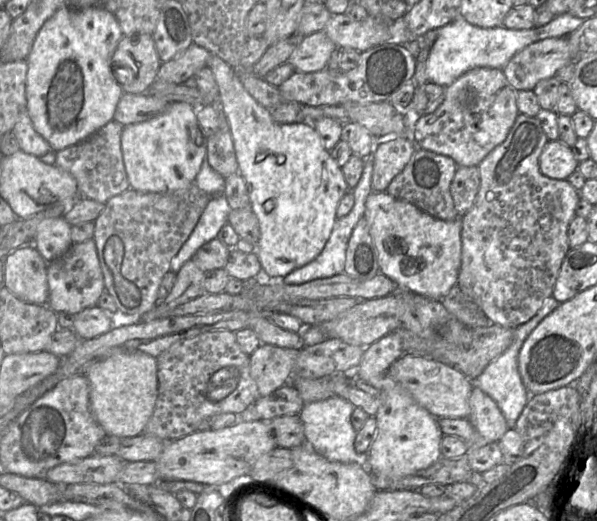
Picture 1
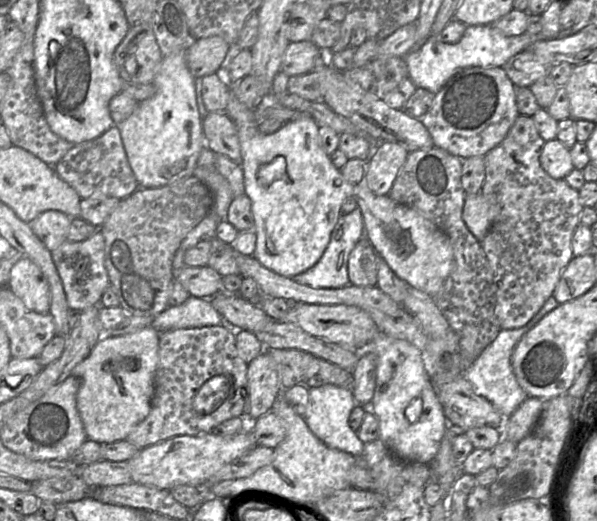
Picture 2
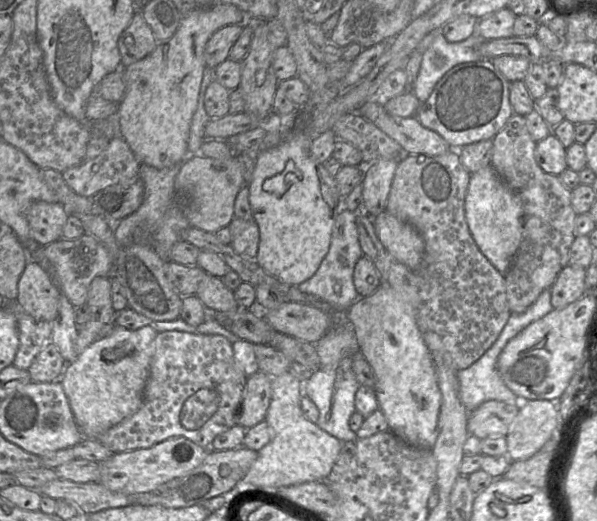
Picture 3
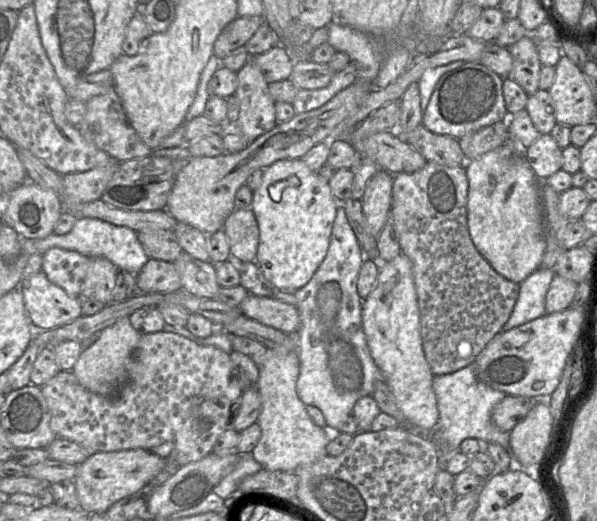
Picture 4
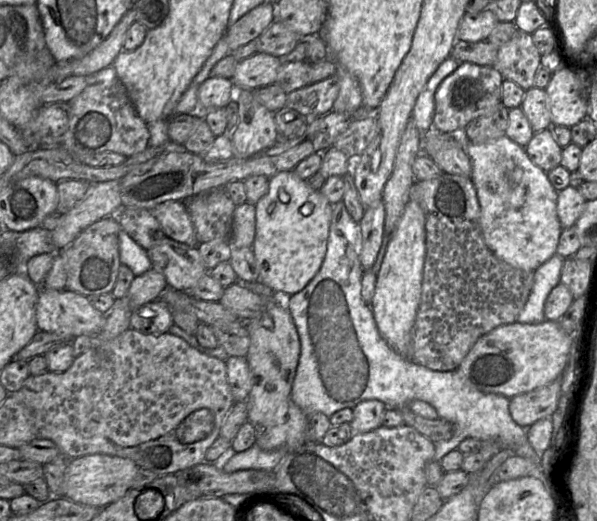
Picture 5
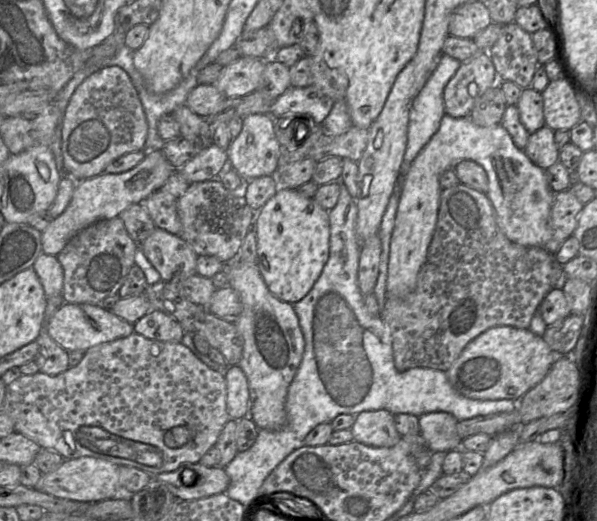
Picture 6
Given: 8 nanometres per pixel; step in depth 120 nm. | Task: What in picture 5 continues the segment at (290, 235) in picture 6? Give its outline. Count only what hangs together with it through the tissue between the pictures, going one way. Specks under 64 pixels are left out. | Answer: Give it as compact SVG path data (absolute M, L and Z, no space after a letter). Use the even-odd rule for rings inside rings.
M289 170L279 172L269 178L269 189L267 194L265 194L254 206L256 209L256 232L252 250L257 263L259 281L270 287L275 292L275 299L285 299L286 304L286 296L294 295L303 290L316 275L324 261L327 252L327 243L332 219L333 205L320 191L312 189L308 185L308 182L306 180L301 179L293 170Z

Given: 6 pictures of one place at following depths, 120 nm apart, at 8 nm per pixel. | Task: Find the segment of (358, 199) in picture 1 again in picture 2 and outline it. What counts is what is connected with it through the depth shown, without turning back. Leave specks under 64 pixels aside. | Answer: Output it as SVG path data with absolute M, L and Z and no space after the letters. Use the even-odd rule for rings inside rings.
M359 207L349 214L342 214L334 227L328 246L320 260L303 273L292 276L294 282L307 285L313 289L336 289L350 284L348 278L349 254L356 244L363 238L363 216Z

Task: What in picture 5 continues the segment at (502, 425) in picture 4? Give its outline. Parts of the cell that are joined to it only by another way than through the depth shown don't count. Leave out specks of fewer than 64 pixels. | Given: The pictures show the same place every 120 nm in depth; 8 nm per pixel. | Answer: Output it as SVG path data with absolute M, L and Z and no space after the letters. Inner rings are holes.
M560 378L533 391L510 399L509 412L521 427L528 428L538 420L551 418L561 393Z

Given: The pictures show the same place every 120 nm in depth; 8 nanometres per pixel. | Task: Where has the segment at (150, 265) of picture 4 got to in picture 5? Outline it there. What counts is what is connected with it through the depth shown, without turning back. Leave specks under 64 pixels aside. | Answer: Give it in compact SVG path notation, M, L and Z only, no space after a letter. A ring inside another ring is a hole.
M154 268L136 276L128 290L131 311L133 312L147 303L158 300L161 293L167 288L168 283L165 277Z

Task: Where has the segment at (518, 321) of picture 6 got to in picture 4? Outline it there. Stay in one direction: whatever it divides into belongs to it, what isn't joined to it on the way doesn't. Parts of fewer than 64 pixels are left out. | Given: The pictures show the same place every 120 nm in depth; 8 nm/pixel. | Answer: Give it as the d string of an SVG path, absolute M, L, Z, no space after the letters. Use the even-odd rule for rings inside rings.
M427 162L415 172L393 176L390 219L401 253L412 263L423 350L434 376L450 374L473 363L508 321L520 294L520 283L498 274L476 249L468 230L467 199L468 179L464 165Z

